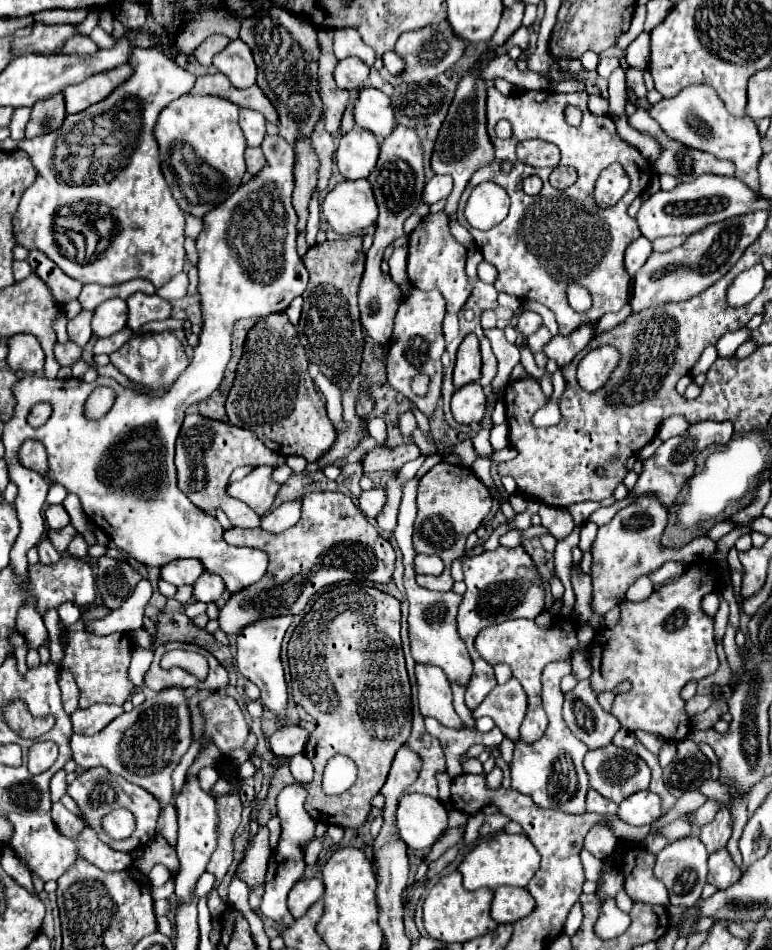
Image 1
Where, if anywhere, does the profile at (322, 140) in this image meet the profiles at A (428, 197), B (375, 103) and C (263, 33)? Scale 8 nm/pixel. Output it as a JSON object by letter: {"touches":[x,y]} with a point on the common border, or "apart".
{"A":"apart","B":"apart","C":{"touches":[315,125]}}

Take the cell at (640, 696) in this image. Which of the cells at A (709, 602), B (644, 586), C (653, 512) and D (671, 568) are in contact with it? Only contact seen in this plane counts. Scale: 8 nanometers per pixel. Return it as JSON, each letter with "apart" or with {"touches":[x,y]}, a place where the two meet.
{"A":{"touches":[701,605]},"B":{"touches":[640,600]},"C":{"touches":[697,561]},"D":{"touches":[673,578]}}

